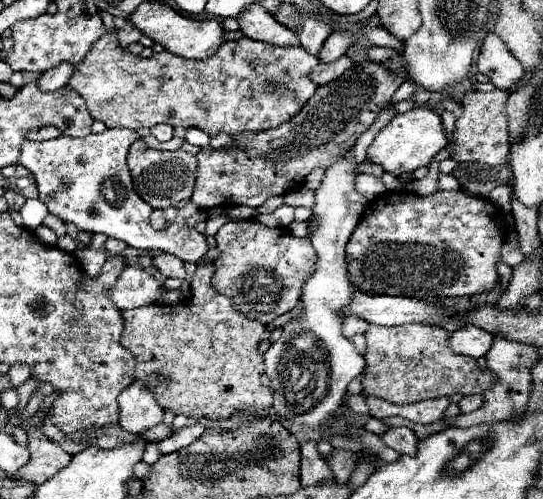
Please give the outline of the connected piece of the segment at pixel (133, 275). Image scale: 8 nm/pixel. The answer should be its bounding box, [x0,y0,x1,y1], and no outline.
[106,267,164,309]

